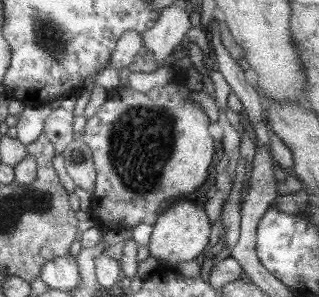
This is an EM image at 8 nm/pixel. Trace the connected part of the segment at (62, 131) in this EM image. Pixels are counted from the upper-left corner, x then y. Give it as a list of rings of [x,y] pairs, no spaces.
[[[58,106],[47,119],[45,134],[55,143],[57,154],[63,155],[76,139],[75,114]]]

